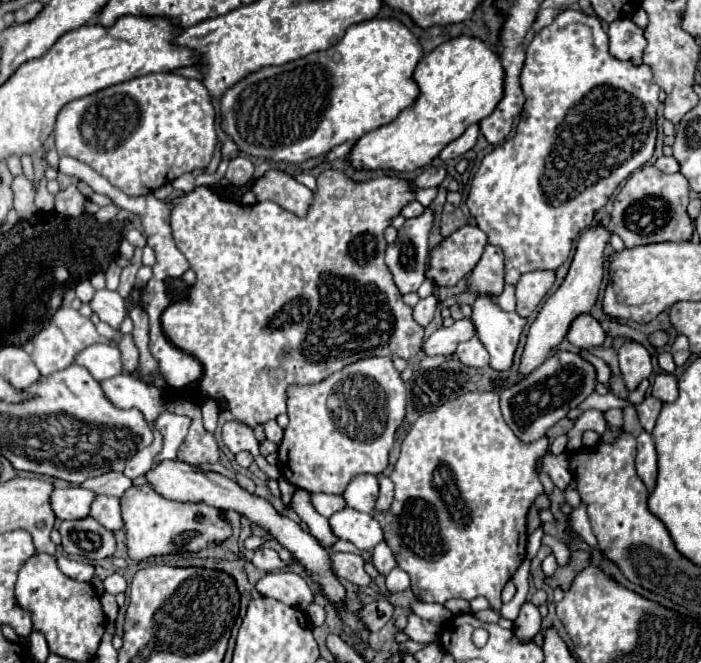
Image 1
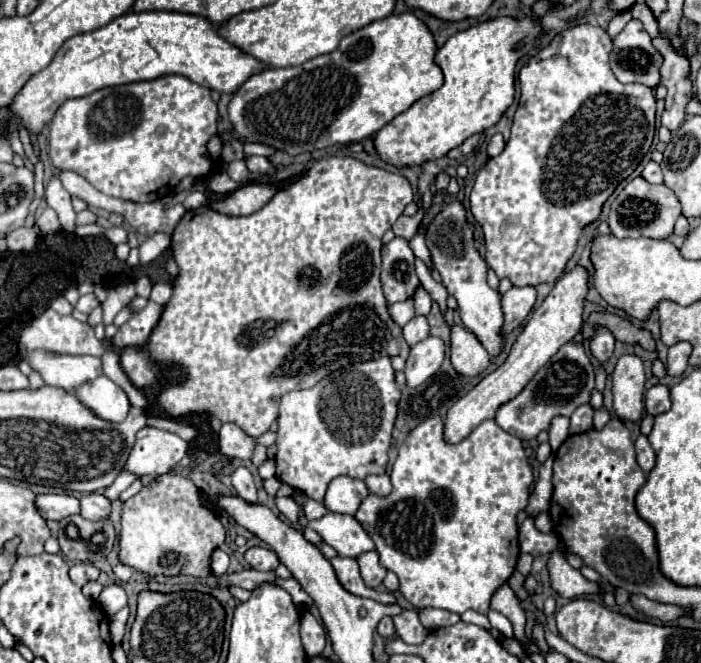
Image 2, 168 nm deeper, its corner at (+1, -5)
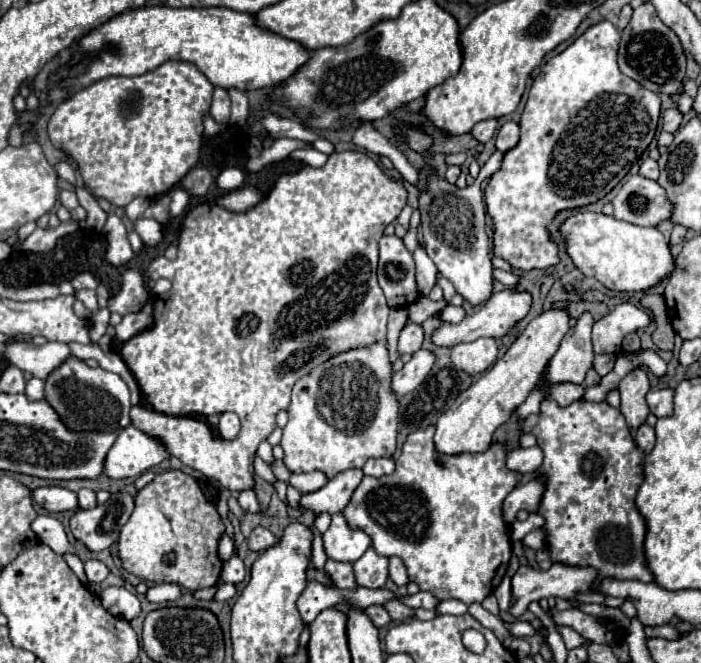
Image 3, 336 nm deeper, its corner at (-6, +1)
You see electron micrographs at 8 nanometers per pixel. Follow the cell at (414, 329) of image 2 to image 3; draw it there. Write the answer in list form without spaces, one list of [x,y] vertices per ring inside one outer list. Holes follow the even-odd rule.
[[[409,322],[399,334],[399,354],[415,354],[415,350],[421,348],[421,342],[423,342],[421,326]]]

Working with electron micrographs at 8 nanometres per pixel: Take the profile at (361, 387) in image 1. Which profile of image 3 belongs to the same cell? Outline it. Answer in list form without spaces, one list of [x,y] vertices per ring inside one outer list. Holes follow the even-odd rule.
[[[375,342],[365,348],[347,350],[343,354],[331,356],[327,362],[315,366],[309,374],[299,378],[293,386],[293,396],[289,404],[289,422],[283,430],[281,446],[285,450],[285,466],[291,472],[313,472],[321,470],[327,478],[335,478],[339,472],[349,468],[363,468],[369,458],[393,456],[397,438],[397,418],[399,402],[391,390],[391,362],[387,346]]]

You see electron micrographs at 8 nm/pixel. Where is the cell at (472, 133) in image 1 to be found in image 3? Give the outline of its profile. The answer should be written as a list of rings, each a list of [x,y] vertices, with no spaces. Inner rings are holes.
[[[489,118],[489,120],[483,120],[483,122],[477,122],[473,126],[473,136],[479,140],[479,142],[489,142],[495,132],[497,132],[497,120],[495,118]]]

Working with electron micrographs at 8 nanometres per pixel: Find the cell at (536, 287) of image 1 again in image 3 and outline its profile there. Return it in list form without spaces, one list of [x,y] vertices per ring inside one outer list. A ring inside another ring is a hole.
[[[503,290],[495,296],[491,296],[481,310],[477,310],[471,316],[465,316],[459,324],[449,324],[449,322],[441,322],[441,326],[431,334],[431,342],[439,348],[453,348],[455,344],[461,342],[473,342],[481,336],[491,336],[491,338],[501,338],[513,324],[517,324],[521,318],[525,318],[525,314],[531,308],[531,294],[527,292],[519,292],[519,290]]]

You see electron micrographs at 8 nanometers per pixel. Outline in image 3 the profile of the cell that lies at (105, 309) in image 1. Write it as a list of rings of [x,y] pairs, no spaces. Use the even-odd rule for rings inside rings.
[[[79,290],[79,292],[77,292],[77,298],[79,298],[91,312],[97,312],[97,310],[99,310],[95,290]]]

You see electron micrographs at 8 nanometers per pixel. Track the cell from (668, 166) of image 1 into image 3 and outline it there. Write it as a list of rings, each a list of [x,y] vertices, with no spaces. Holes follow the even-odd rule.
[[[645,158],[643,164],[641,164],[641,168],[639,168],[639,174],[645,176],[645,178],[649,178],[649,180],[655,180],[655,178],[659,176],[659,166],[657,166],[657,162],[651,160],[651,158]]]

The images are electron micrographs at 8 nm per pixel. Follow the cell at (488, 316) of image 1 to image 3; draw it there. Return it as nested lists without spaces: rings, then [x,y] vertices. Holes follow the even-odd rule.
[[[435,172],[427,174],[427,186],[419,194],[419,212],[421,212],[421,234],[429,258],[435,262],[439,272],[455,286],[455,290],[471,304],[481,304],[491,296],[493,290],[493,266],[489,256],[489,238],[485,234],[485,202],[479,188],[479,182],[467,188],[457,188],[445,178],[439,178]]]

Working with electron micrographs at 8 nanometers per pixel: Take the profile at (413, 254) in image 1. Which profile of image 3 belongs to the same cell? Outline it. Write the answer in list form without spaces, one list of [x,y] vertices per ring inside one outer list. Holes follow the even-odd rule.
[[[383,236],[379,240],[377,280],[381,290],[385,292],[389,308],[393,298],[403,300],[403,304],[411,304],[419,298],[415,284],[415,262],[411,252],[403,246],[401,238]]]

